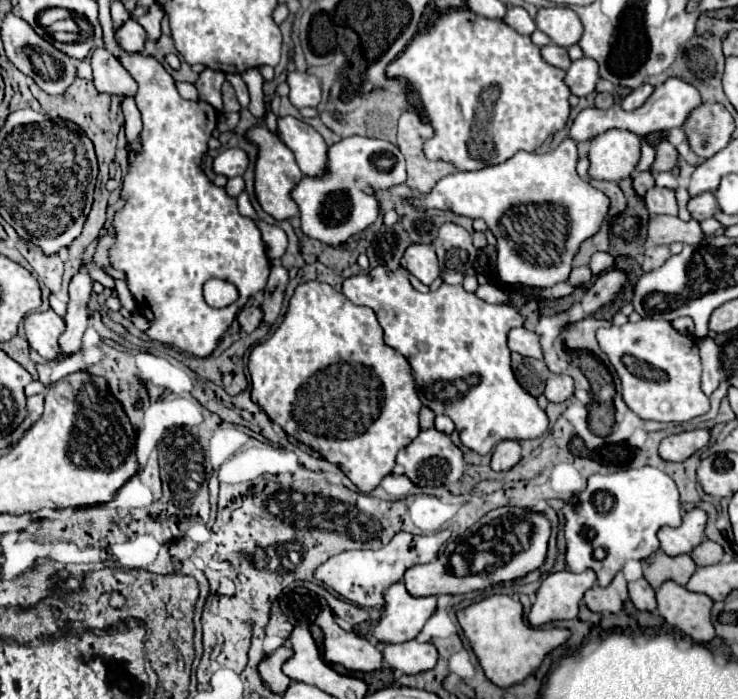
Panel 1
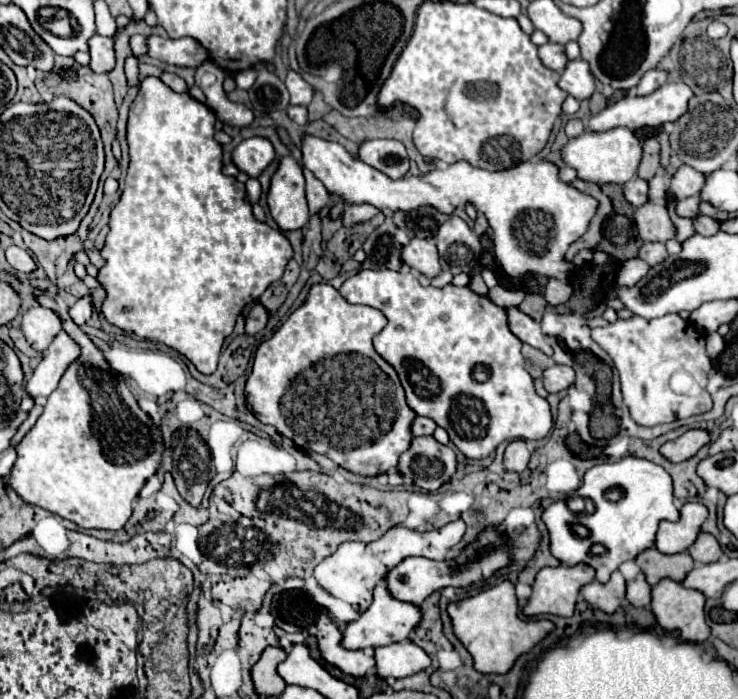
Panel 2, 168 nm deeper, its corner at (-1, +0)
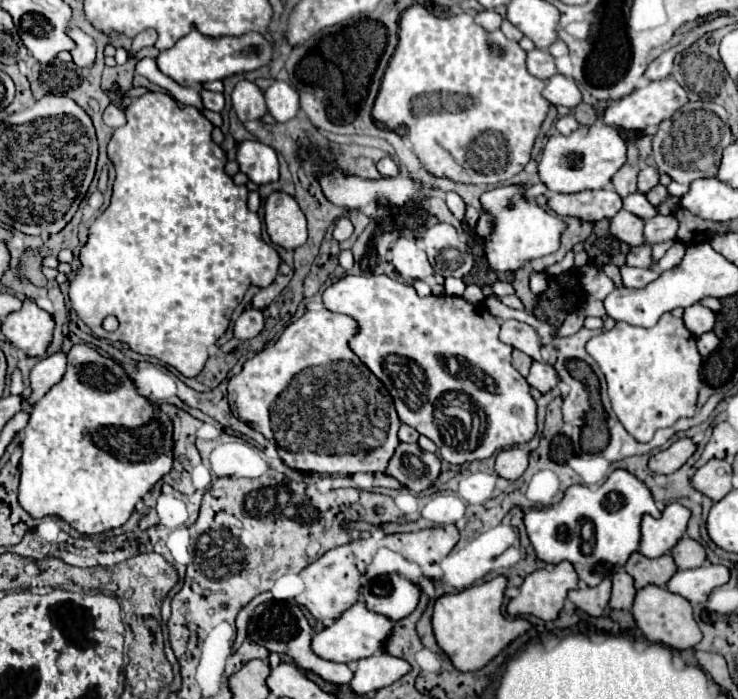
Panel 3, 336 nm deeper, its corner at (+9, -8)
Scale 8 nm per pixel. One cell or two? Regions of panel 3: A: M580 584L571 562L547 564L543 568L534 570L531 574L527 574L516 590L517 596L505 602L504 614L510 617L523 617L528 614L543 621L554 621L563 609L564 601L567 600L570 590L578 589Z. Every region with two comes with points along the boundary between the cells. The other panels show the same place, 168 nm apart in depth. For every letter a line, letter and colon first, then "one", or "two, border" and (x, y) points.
A: one

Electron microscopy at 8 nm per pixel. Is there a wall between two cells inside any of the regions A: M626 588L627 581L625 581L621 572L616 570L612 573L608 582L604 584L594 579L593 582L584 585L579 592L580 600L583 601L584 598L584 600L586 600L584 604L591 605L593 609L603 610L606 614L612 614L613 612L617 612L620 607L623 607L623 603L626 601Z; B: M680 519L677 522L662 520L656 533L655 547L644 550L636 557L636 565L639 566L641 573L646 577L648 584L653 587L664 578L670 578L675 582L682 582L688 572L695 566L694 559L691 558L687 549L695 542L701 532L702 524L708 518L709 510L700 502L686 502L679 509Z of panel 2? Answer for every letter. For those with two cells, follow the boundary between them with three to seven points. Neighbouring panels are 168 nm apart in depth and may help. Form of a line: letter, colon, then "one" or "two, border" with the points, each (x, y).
A: one
B: two, border (654, 547), (662, 553), (669, 554), (686, 551)

